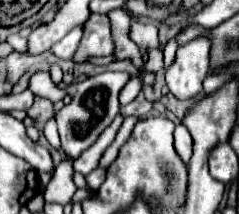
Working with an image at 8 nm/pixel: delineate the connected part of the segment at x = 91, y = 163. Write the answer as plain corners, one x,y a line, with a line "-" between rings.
116,116
114,122
98,136
98,140
96,140
88,150
84,150
84,152
78,156
78,160
74,160
74,170
76,170
76,172
80,172
80,174
86,176
86,174
90,174
90,172
98,166
104,150
114,142
114,136
116,136
120,124
122,124
122,116

